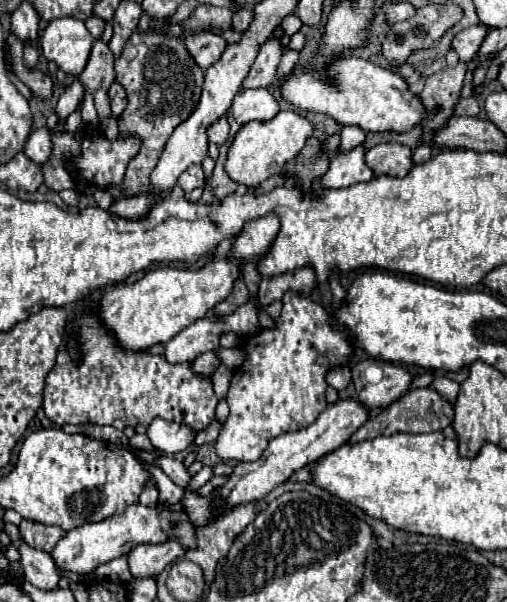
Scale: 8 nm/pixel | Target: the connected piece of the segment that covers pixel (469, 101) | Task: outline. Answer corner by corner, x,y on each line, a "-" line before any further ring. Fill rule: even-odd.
475,96
471,98
459,98
455,108
453,108
453,114
457,116
477,116
479,114
479,102

